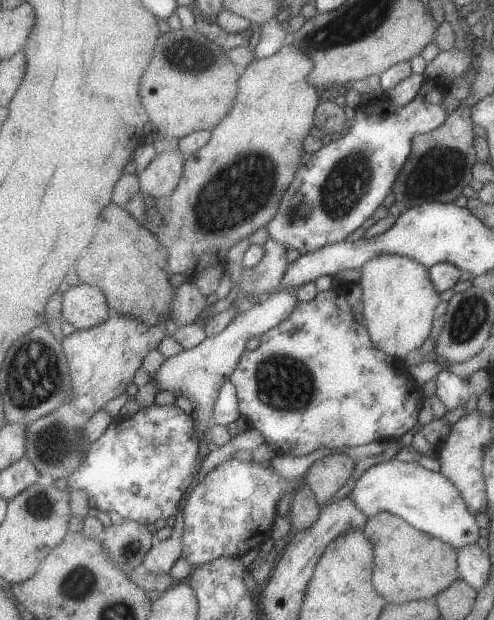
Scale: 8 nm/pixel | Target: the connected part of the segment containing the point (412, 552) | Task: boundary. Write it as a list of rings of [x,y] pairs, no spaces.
[[[379,512],[367,518],[362,527],[373,546],[371,583],[386,603],[400,604],[411,600],[431,600],[459,579],[456,551],[444,541],[411,527],[396,515]]]

